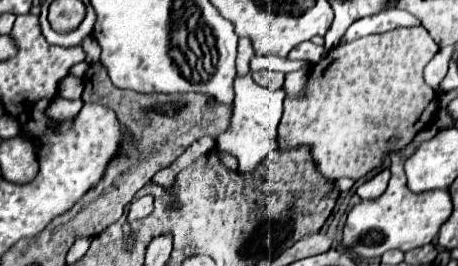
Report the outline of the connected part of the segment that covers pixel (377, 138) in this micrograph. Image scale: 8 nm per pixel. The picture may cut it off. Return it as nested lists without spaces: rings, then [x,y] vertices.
[[[423,27],[395,29],[337,45],[311,67],[305,91],[299,97],[285,99],[278,125],[279,148],[309,145],[313,161],[325,177],[365,177],[381,167],[385,157],[433,125],[439,99],[425,85],[423,69],[437,51],[439,45]]]

